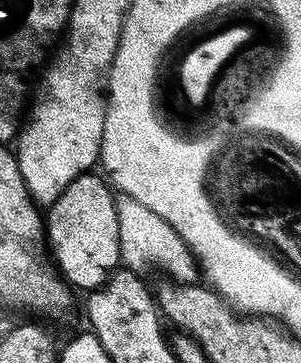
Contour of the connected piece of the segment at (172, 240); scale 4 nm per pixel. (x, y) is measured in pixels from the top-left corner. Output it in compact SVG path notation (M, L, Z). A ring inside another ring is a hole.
M121 194L116 200L118 209L118 241L120 242L120 261L127 270L141 277L149 277L161 271L172 278L176 285L192 285L198 279L198 264L186 241L166 221L146 209L146 205L134 201L134 197Z

